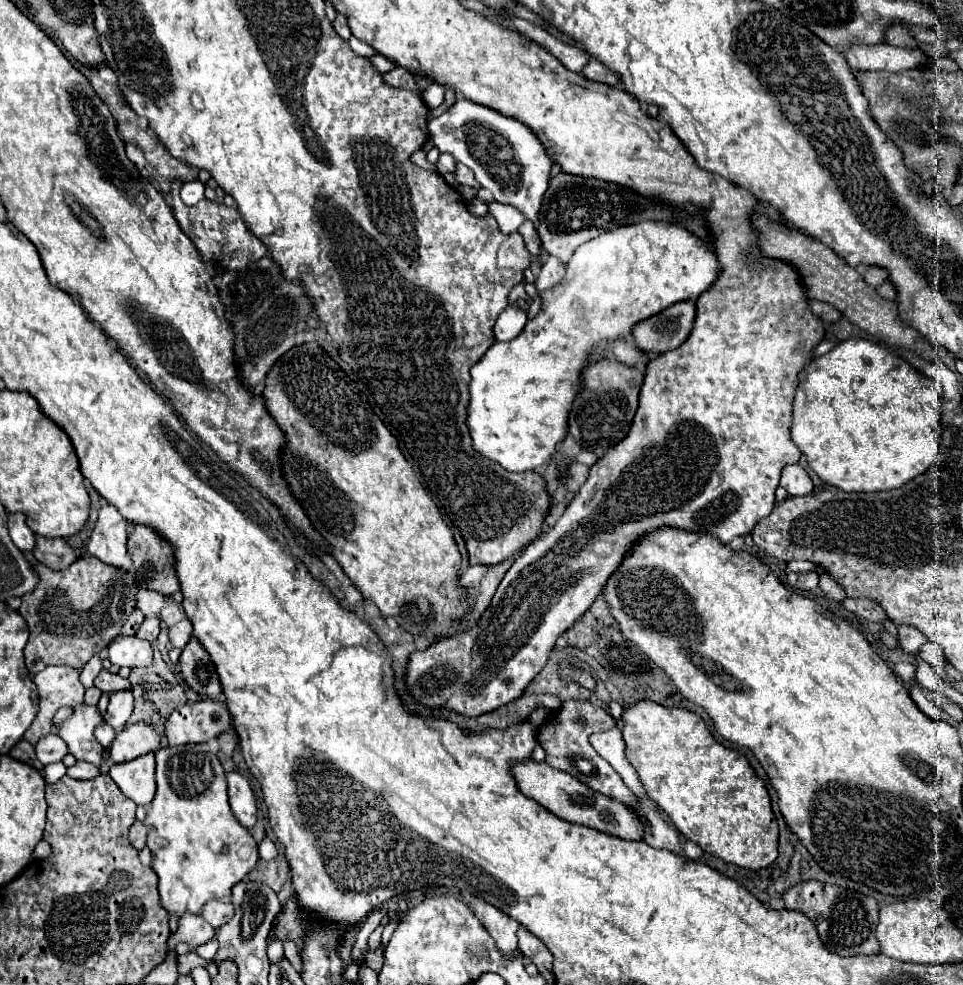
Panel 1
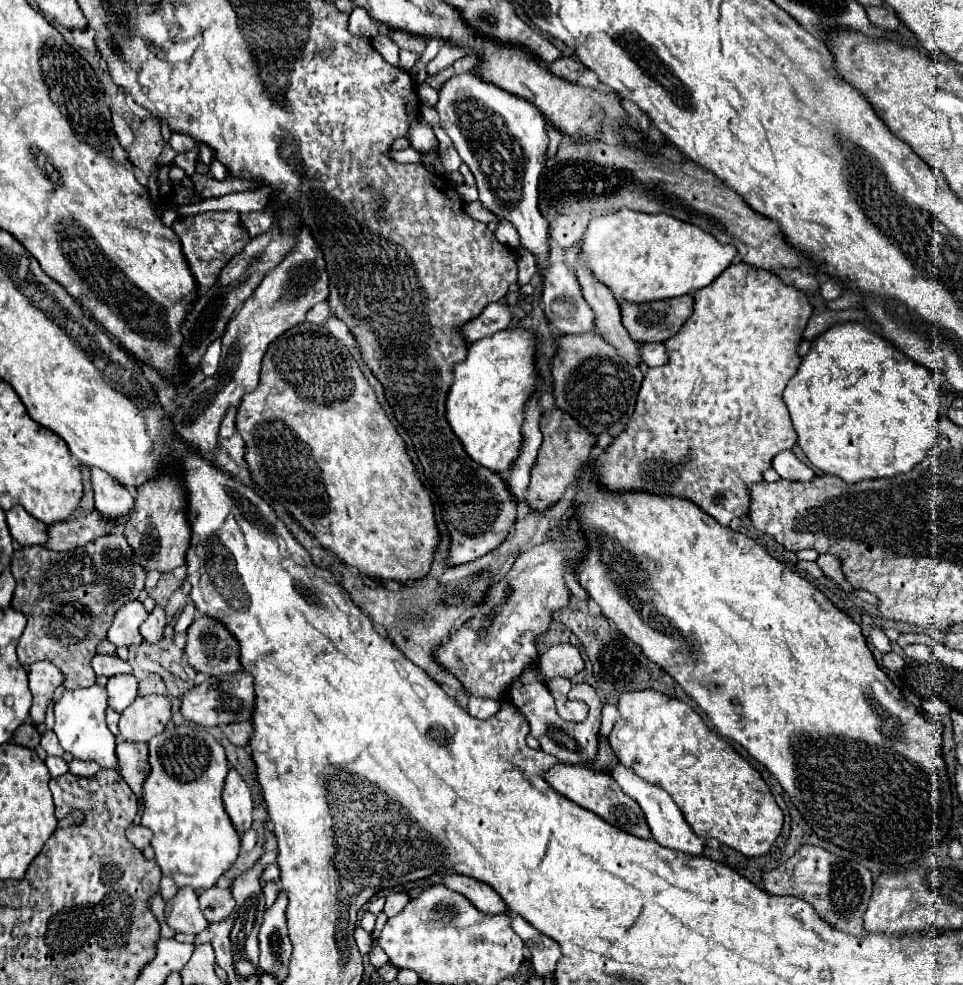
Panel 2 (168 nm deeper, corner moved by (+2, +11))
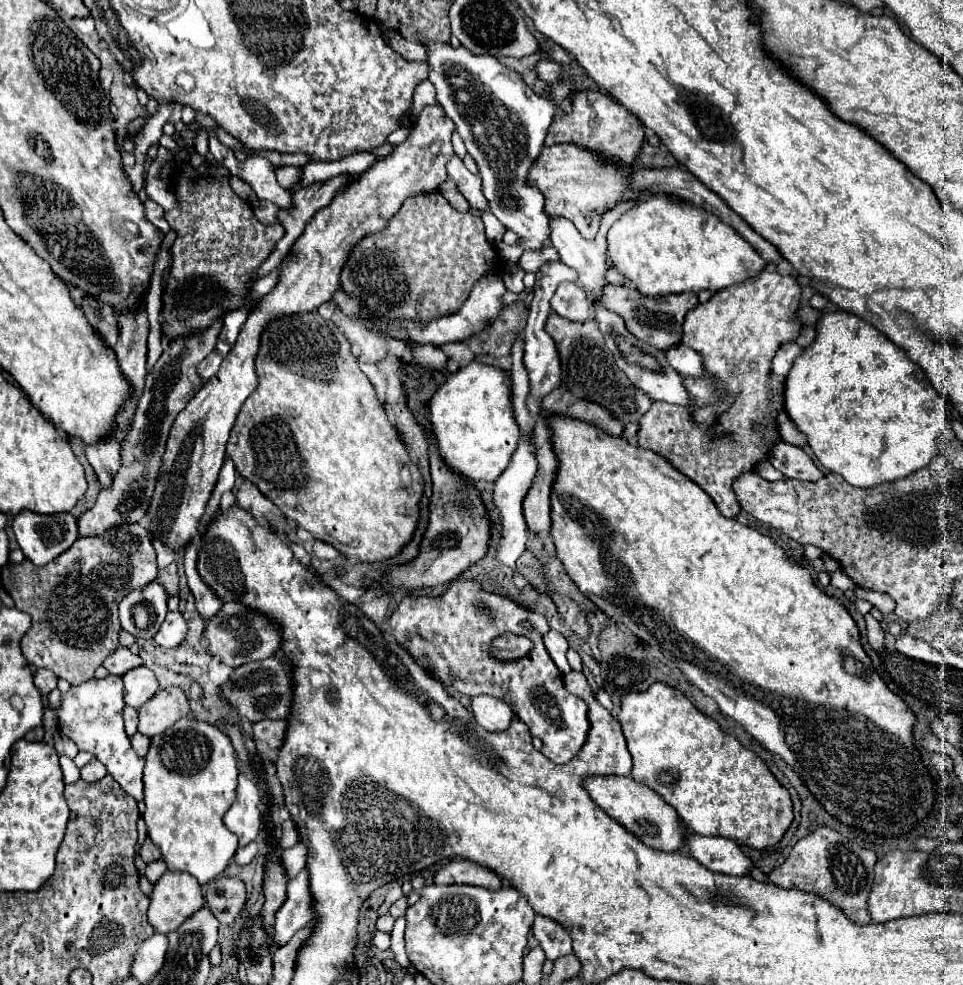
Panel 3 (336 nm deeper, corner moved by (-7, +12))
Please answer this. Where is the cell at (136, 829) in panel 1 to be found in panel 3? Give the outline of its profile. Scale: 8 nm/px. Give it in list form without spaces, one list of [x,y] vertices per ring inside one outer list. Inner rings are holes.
[[[149,837],[145,839],[145,843],[143,843],[143,847],[141,847],[141,859],[143,859],[145,863],[151,863],[151,861],[161,859],[161,851],[159,851],[159,847],[157,847],[155,843],[151,843]]]

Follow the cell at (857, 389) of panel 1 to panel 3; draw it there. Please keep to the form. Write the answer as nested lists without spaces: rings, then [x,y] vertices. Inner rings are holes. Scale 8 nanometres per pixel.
[[[847,311],[823,313],[815,323],[815,333],[813,343],[793,361],[785,379],[783,405],[797,429],[807,435],[809,447],[825,469],[839,473],[853,487],[869,489],[885,481],[903,479],[939,455],[939,433],[945,427],[945,401],[929,385],[921,367],[909,361],[885,335]]]

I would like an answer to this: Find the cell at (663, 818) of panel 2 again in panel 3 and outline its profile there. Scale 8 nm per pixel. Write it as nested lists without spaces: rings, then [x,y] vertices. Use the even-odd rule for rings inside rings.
[[[691,833],[685,839],[691,855],[709,871],[745,877],[753,869],[753,861],[743,853],[741,845],[733,839],[703,837],[697,833]]]

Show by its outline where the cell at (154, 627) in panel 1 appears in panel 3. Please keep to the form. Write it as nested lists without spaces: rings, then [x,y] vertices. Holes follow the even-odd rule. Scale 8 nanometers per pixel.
[[[169,611],[161,629],[155,635],[157,645],[161,647],[177,647],[187,635],[187,621],[179,611]]]

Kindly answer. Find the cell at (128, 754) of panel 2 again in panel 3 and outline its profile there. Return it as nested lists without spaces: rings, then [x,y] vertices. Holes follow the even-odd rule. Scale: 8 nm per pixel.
[[[135,733],[135,735],[131,737],[131,745],[133,745],[133,749],[137,751],[137,755],[141,755],[141,757],[145,757],[145,755],[147,755],[147,749],[149,749],[149,743],[151,743],[151,739],[149,739],[147,735],[141,735],[141,733]]]

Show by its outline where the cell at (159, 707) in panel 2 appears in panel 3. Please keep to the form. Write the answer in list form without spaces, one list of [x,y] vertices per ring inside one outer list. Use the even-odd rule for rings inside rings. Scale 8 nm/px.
[[[181,687],[161,689],[139,709],[139,731],[147,737],[159,735],[189,711],[189,701]]]

